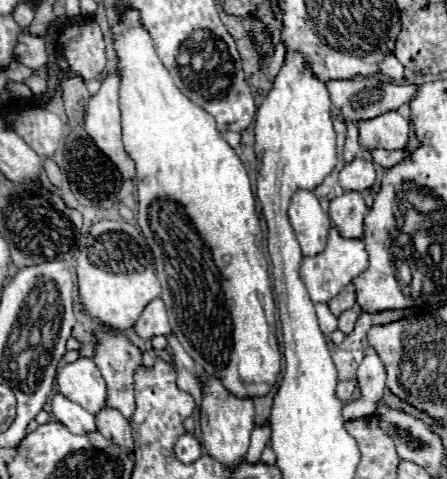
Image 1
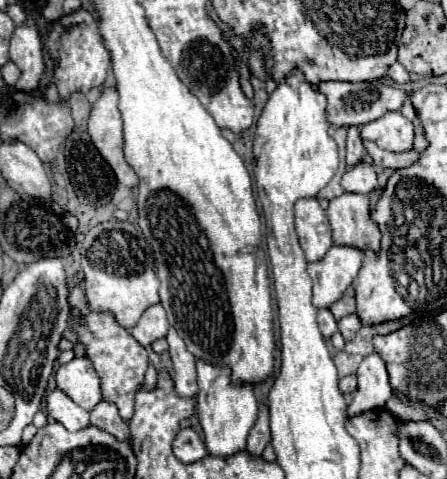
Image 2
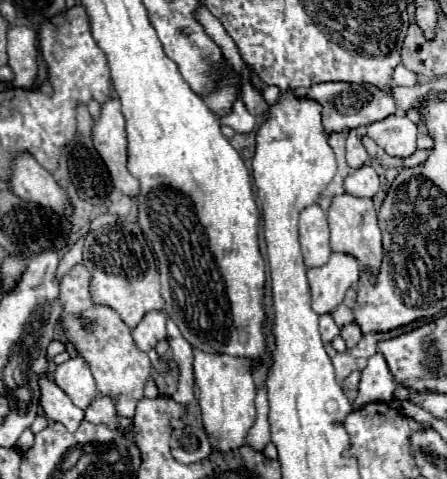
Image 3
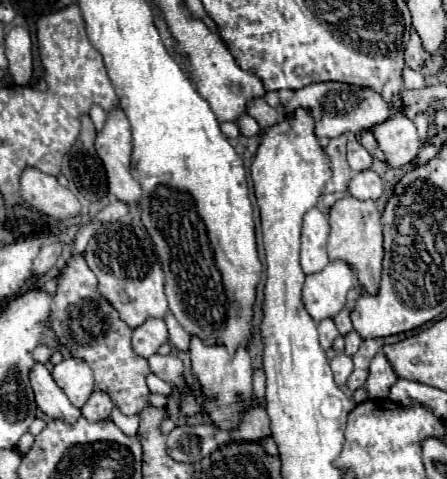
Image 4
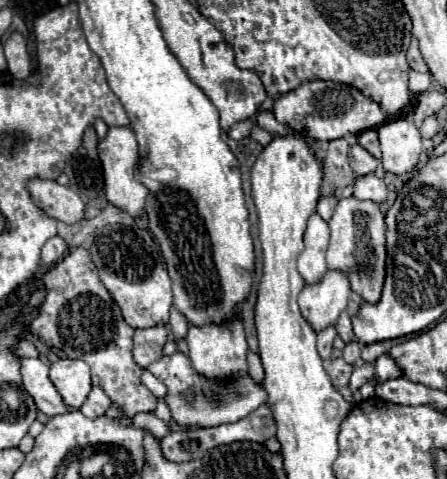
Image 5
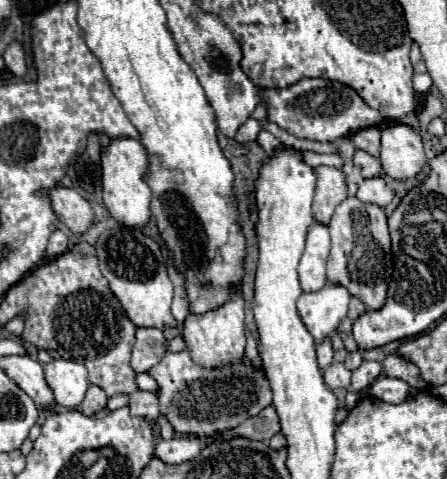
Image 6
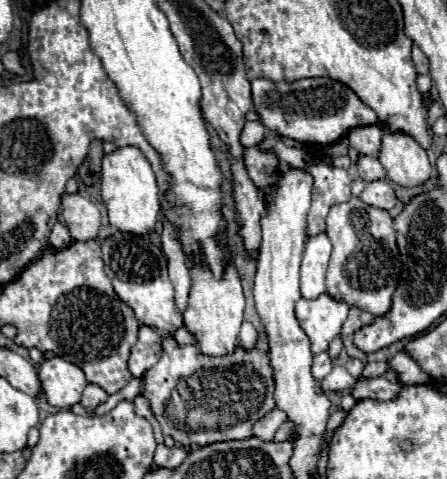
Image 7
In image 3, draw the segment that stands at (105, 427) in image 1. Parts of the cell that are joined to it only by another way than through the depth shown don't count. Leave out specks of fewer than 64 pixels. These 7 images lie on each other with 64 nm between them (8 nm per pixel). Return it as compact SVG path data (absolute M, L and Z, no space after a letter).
M98 396L88 408L86 408L86 420L92 424L104 424L110 430L120 432L118 414L114 408L114 402L108 396Z

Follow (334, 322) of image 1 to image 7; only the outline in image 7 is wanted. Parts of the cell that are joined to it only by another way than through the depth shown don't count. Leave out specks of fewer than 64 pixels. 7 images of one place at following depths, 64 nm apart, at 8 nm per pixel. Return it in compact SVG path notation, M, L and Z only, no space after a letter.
M320 352L314 356L314 366L312 366L312 372L316 376L316 380L322 380L328 372L330 372L330 356L328 352Z

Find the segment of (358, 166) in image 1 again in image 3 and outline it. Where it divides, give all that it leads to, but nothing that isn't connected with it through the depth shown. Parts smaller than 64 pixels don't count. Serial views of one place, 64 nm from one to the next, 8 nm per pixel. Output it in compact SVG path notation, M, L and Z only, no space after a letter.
M370 164L360 166L344 180L344 190L352 196L368 196L372 198L380 190L380 180L376 170Z

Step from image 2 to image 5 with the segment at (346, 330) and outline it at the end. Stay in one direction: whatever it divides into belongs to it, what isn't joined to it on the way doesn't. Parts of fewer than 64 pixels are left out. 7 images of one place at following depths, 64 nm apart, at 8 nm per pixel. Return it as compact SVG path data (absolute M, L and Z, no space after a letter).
M354 340L354 342L348 342L346 346L344 346L344 360L348 362L348 364L354 364L358 358L360 358L360 344Z

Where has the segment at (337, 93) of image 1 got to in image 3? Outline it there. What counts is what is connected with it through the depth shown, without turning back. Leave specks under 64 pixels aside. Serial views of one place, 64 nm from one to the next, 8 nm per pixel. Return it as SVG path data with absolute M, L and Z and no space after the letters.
M322 82L322 84L310 86L306 96L320 100L324 108L322 120L324 120L326 132L342 132L342 130L352 130L358 126L368 126L396 112L396 100L394 100L392 90L380 90L372 84L358 86L358 84L346 84L346 82Z

